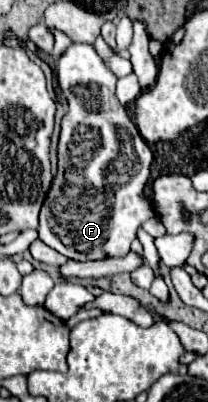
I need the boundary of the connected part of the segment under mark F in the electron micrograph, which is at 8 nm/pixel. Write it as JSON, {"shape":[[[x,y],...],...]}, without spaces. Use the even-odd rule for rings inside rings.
{"shape":[[[91,44],[69,46],[69,50],[57,60],[57,80],[69,108],[61,120],[61,134],[57,144],[57,174],[53,176],[51,190],[43,202],[39,216],[39,240],[71,260],[127,256],[137,228],[145,220],[155,216],[153,204],[143,194],[151,174],[153,154],[145,138],[139,134],[137,126],[127,116],[125,106],[115,96],[117,76],[105,66]]]}

